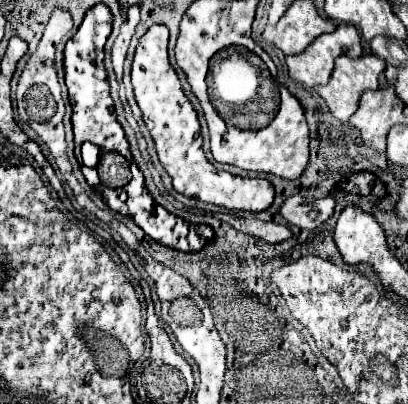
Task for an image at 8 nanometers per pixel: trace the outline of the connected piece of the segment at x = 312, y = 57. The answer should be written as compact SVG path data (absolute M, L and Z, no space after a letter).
M340 24L336 32L318 36L302 54L286 56L288 74L292 80L306 86L326 84L334 70L334 60L338 56L360 58L362 44L360 34L350 24Z

